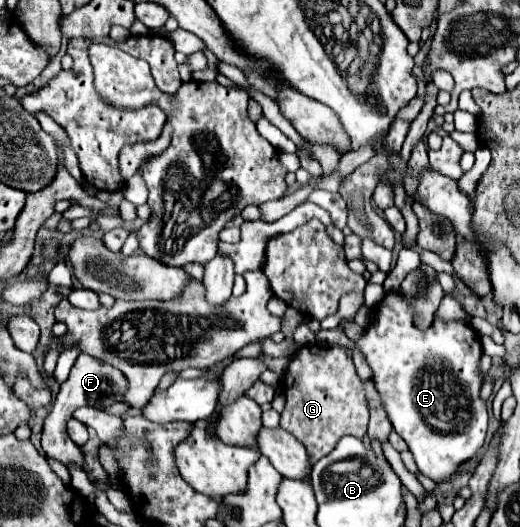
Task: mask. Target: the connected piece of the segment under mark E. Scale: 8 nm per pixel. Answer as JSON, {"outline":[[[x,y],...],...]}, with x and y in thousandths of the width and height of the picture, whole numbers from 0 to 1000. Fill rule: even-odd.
{"outline":[[[765,556],[742,560],[738,571],[719,586],[719,605],[712,620],[704,620],[700,636],[685,647],[685,658],[700,670],[719,708],[719,731],[735,753],[754,810],[785,841],[808,898],[827,905],[835,917],[858,917],[881,898],[888,879],[919,863],[935,833],[938,784],[935,784],[935,765],[923,757],[927,712],[919,708],[927,658],[919,636],[900,613],[835,609],[827,624],[808,628],[792,613],[792,598],[796,590],[785,567],[777,567]]]}

